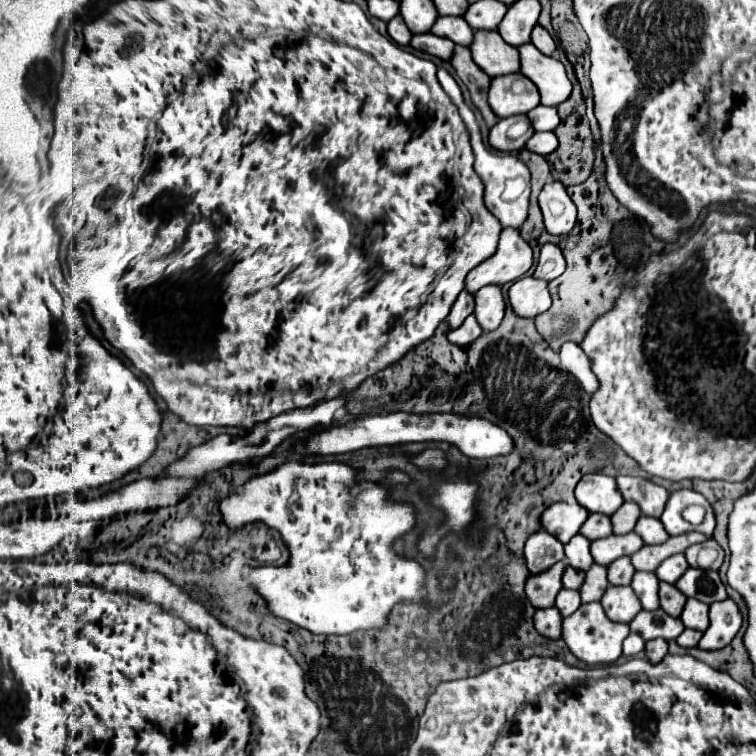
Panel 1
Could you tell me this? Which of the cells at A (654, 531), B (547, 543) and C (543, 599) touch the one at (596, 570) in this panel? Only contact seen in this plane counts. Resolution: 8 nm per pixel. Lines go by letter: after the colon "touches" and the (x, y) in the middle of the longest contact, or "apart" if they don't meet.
A: apart
B: apart
C: apart

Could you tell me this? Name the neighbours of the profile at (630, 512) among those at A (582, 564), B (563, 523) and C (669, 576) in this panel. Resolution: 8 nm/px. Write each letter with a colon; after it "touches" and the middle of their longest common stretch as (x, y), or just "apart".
A: apart
B: apart
C: apart

